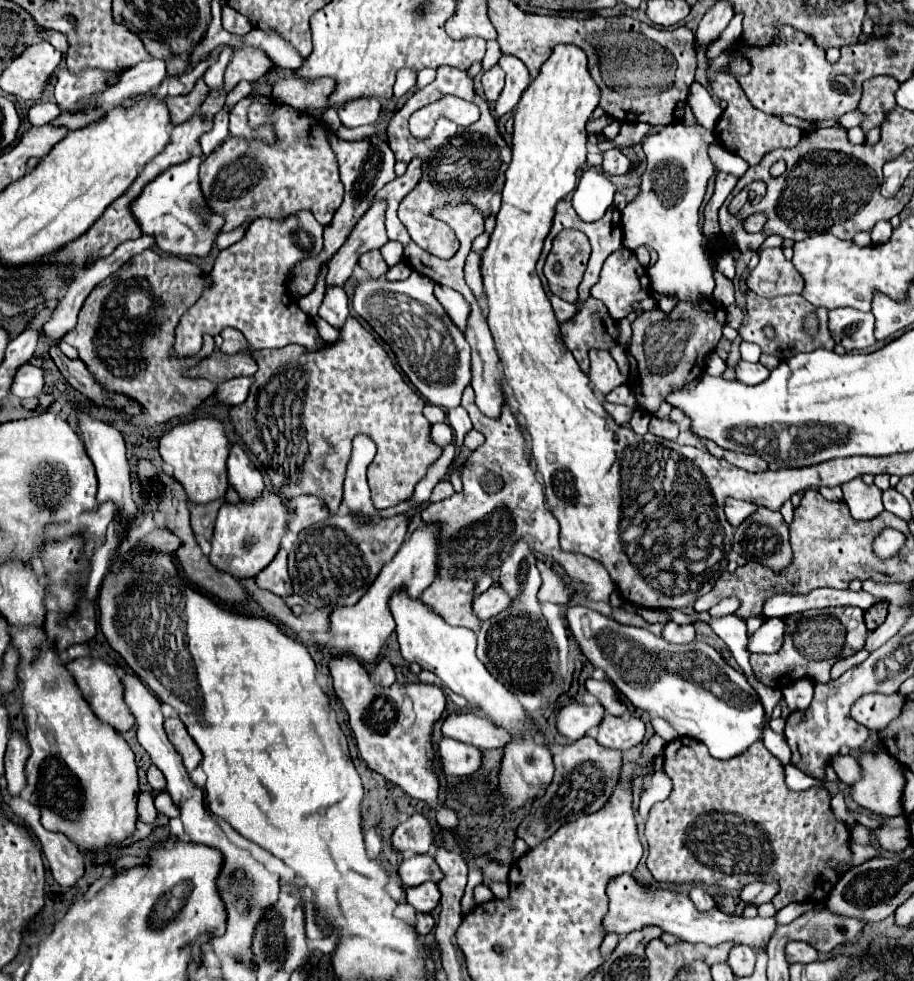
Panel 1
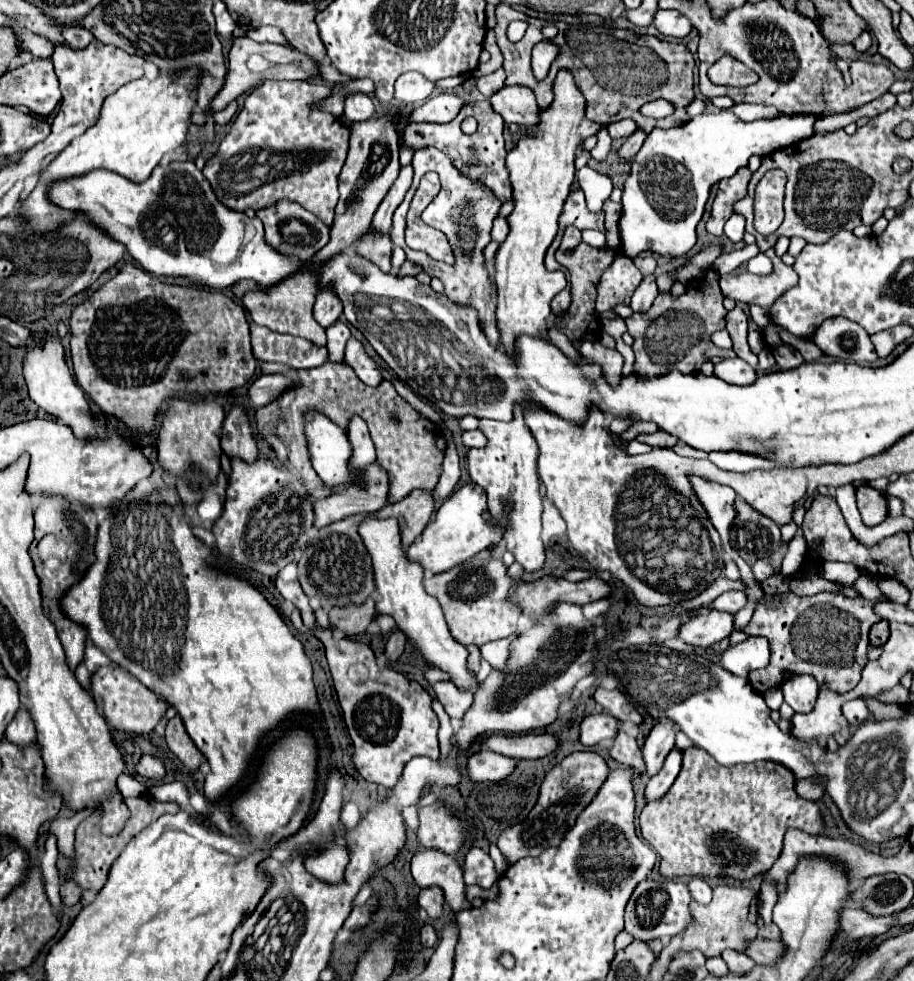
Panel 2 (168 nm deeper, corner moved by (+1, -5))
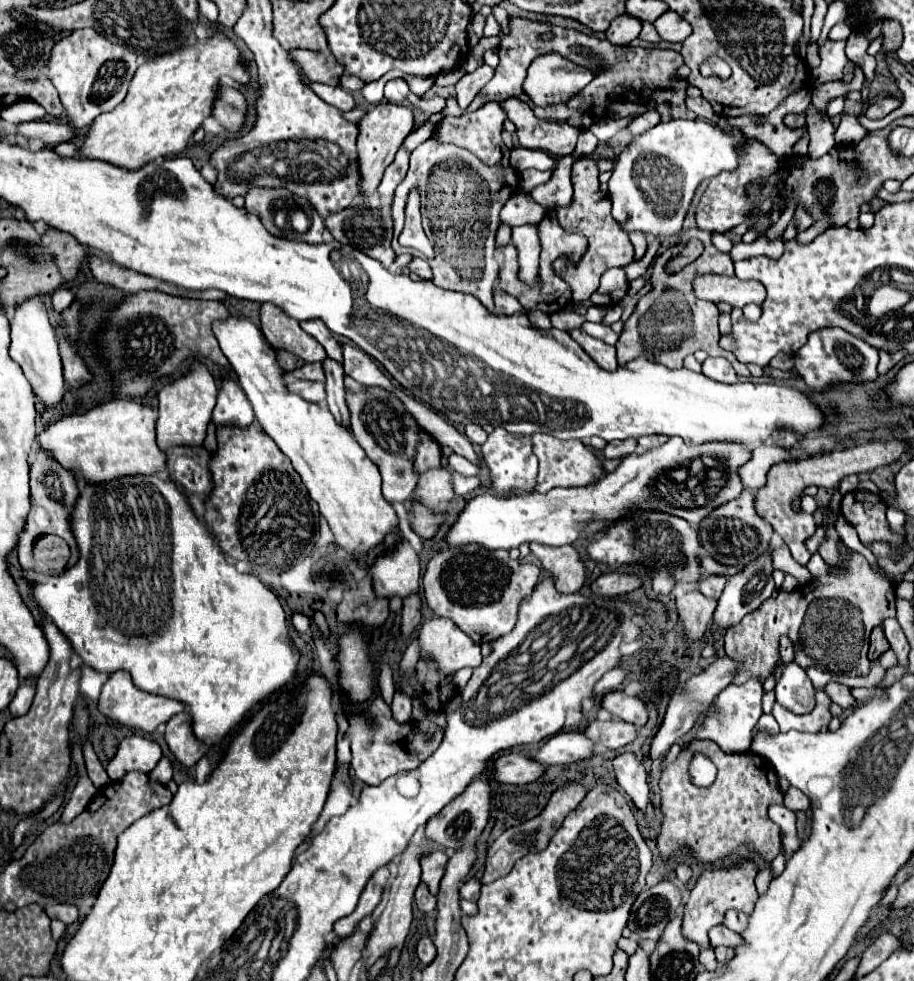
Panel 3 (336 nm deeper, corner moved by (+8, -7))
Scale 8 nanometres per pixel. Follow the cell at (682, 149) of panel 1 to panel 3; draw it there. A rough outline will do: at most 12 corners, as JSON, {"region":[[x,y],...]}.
{"region":[[660,123],[608,181],[628,233],[680,233],[696,187],[734,171],[740,133]]}

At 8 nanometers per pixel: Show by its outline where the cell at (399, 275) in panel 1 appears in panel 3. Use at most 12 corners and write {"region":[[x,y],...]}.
{"region":[[414,257],[410,267],[420,279],[430,281],[432,269],[428,261]]}

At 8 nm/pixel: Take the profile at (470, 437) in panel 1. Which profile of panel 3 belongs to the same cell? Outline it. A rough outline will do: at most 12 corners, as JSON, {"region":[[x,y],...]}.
{"region":[[476,423],[466,425],[466,437],[484,445],[488,433]]}

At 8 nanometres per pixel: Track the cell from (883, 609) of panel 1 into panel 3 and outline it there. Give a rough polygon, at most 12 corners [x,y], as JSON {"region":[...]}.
{"region":[[876,627],[870,635],[870,661],[890,649],[884,639],[882,627]]}

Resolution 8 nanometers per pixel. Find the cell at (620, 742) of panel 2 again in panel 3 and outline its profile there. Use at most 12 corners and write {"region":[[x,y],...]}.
{"region":[[632,753],[614,759],[622,791],[640,811],[650,805],[644,765]]}

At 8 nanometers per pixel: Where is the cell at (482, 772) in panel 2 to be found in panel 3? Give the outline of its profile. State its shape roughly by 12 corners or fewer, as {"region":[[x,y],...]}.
{"region":[[522,753],[496,761],[494,779],[524,785],[544,773],[544,765]]}

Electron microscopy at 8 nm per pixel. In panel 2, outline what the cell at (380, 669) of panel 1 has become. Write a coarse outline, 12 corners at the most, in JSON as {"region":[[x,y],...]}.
{"region":[[399,629],[389,635],[385,659],[395,663],[403,653],[405,635]]}

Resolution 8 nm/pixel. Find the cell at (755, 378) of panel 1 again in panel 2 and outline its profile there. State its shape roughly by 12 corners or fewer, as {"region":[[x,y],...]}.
{"region":[[739,357],[717,363],[715,375],[731,385],[751,385],[759,377]]}

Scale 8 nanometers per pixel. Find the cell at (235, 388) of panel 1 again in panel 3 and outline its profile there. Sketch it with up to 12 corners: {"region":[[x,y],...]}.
{"region":[[316,381],[288,383],[292,393],[306,401],[322,403],[326,399],[324,383]]}

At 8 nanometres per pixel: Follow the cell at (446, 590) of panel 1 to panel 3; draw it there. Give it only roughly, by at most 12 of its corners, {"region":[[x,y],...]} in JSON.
{"region":[[508,551],[436,553],[424,597],[474,643],[516,625],[540,579]]}

